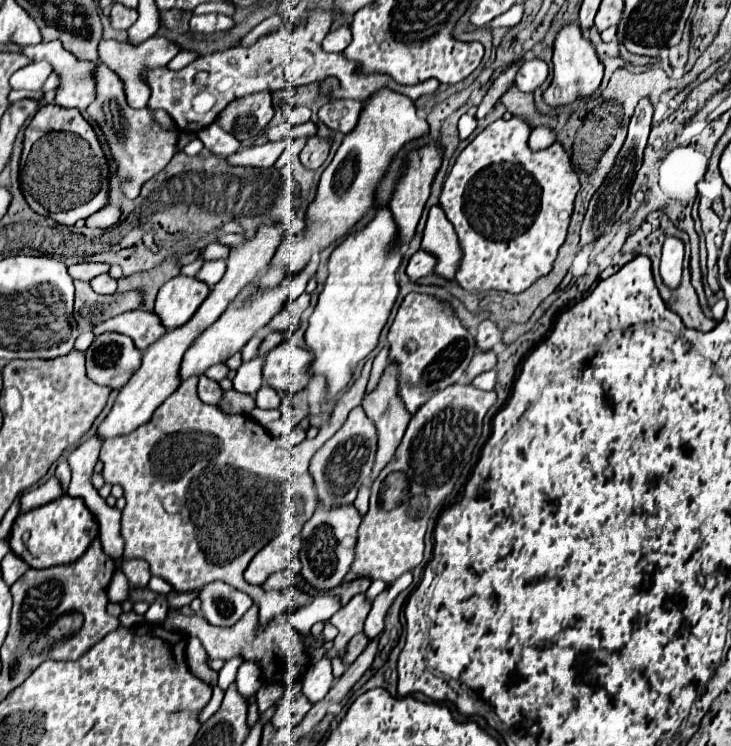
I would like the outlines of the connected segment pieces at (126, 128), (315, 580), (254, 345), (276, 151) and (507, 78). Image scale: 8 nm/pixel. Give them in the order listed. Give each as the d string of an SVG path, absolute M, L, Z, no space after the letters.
M100 63L100 71L96 71L96 101L88 107L88 117L102 129L104 139L112 151L112 157L118 165L118 177L120 177L120 187L124 197L136 199L140 193L140 187L152 179L156 173L160 173L172 155L176 153L176 139L178 131L166 131L162 129L148 111L138 111L132 109L126 103L126 93L124 93L124 81L108 69L104 63Z
M318 505L314 515L302 527L302 577L316 589L332 589L342 583L348 567L354 561L354 545L356 545L356 531L362 521L360 511L354 505Z
M260 333L254 335L254 337L244 345L244 349L242 349L242 359L244 359L244 361L250 361L250 359L258 353L258 347L260 347L262 341L264 341L264 339L262 339Z
M270 141L264 145L242 147L236 153L228 155L226 161L238 167L272 167L276 159L282 155L282 151L286 149L286 145L288 141Z
M516 61L514 65L510 65L508 71L504 71L504 73L492 83L492 87L490 87L488 93L484 95L482 103L478 105L478 111L476 111L476 117L478 117L478 119L484 119L486 113L496 105L496 101L498 101L510 87L514 87L514 77L516 77L518 69L520 69L520 63Z

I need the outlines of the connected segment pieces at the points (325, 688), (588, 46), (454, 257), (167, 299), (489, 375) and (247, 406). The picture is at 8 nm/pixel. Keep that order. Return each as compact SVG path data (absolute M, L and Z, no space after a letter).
M320 659L314 665L308 667L304 681L302 681L302 693L312 701L320 701L326 697L326 693L330 691L334 683L334 675L332 675L332 663L330 659Z
M570 23L564 25L554 41L554 77L550 87L544 91L544 101L550 107L562 107L562 105L570 105L578 99L590 97L598 91L600 83L602 83L602 75L604 75L604 65L598 61L594 45L582 35L580 25Z
M440 205L432 206L429 211L421 248L438 257L438 265L434 269L438 275L454 279L456 267L460 263L460 245L454 227L444 215L444 209Z
M176 275L158 291L154 305L156 315L160 315L160 321L168 329L180 327L194 315L194 311L202 305L208 293L210 287L200 279Z
M490 369L490 371L484 371L484 373L476 375L472 379L472 385L478 387L478 389L494 389L494 385L496 385L496 371Z
M226 391L224 399L218 405L222 405L226 411L244 411L248 415L254 409L254 397L250 393Z

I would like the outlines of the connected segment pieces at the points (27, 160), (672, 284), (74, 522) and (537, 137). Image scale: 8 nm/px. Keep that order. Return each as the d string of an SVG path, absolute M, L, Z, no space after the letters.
M56 103L40 107L26 127L22 143L22 193L32 211L52 217L60 225L74 225L78 219L86 219L104 207L108 167L96 133L80 111Z
M668 237L662 247L660 275L668 289L676 289L682 279L682 261L684 261L684 243L678 237Z
M64 495L44 507L18 515L10 531L10 547L16 555L26 559L34 569L74 563L88 551L94 539L100 539L100 523L82 499Z
M536 127L536 129L532 129L532 133L528 137L528 147L532 151L540 151L540 149L550 147L554 143L554 139L556 137L554 137L554 133L548 127Z

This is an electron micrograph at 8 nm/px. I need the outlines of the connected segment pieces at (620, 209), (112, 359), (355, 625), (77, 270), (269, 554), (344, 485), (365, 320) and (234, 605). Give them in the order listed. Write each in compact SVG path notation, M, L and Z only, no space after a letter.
M642 99L638 103L638 109L634 113L634 117L630 119L630 125L628 125L628 137L624 141L624 147L616 159L616 165L614 169L610 171L610 175L604 179L602 187L594 193L594 197L590 199L590 207L584 215L584 223L582 223L582 233L580 233L580 247L586 247L588 243L594 243L604 231L610 229L610 225L614 221L618 221L622 217L622 213L628 209L628 197L630 197L630 187L634 183L634 177L636 177L636 171L640 169L642 165L642 153L644 153L644 147L646 147L646 139L648 139L648 133L650 133L650 127L652 127L652 105L648 99Z
M102 333L86 351L88 377L96 383L120 389L132 377L142 363L142 351L134 345L128 335L122 333Z
M354 595L352 601L330 619L330 623L338 629L338 637L334 639L334 649L338 653L344 655L350 639L362 631L368 611L370 605L364 601L364 595Z
M78 263L74 267L68 267L68 273L72 279L80 279L80 281L90 281L100 273L106 273L110 269L110 265L106 263Z
M278 535L276 539L272 539L272 543L268 543L268 547L264 547L264 551L260 551L260 555L256 555L256 559L252 559L248 571L244 573L244 579L248 579L248 583L252 585L262 585L268 575L288 569L292 557L296 557L298 551L298 537L290 539L288 535Z
M364 407L350 411L346 423L316 451L310 463L312 477L316 481L316 491L322 503L352 503L362 481L368 479L378 451L378 429L374 421L368 419Z
M380 209L364 229L350 233L328 259L328 277L318 297L318 305L310 315L306 345L314 355L310 375L322 375L326 379L330 399L346 389L352 369L378 345L380 331L396 303L400 291L396 269L402 255L392 247L394 239L396 223L392 213L390 209Z
M208 583L208 587L202 587L200 591L200 599L204 617L220 627L236 623L254 603L250 595L228 587L228 583Z

